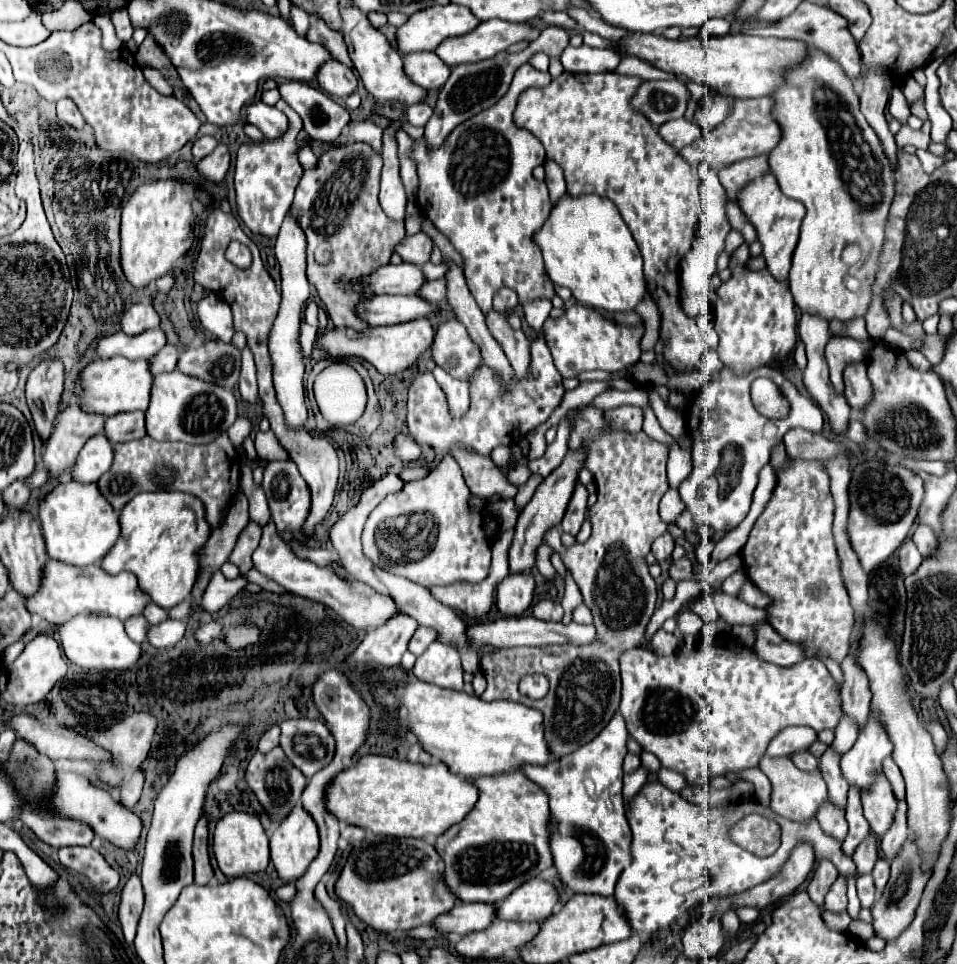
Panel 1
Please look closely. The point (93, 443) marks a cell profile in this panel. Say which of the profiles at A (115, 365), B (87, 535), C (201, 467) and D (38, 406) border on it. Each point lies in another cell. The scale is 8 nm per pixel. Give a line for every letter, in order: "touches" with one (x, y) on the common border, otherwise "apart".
A: apart
B: touches (84, 482)
C: touches (110, 465)
D: apart

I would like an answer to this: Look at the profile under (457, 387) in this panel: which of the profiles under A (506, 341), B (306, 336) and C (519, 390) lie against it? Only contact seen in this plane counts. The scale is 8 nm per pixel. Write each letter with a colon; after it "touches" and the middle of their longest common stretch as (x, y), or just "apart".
A: apart
B: apart
C: touches (446, 399)

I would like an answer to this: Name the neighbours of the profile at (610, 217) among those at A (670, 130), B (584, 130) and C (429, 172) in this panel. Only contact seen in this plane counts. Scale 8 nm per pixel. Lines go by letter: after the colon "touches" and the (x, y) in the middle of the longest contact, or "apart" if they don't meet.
A: apart
B: touches (626, 226)
C: touches (539, 248)

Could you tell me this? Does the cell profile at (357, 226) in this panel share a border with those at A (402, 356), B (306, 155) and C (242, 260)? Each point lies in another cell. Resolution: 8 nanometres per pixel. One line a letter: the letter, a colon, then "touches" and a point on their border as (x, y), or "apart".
A: touches (349, 327)
B: touches (315, 167)
C: apart

